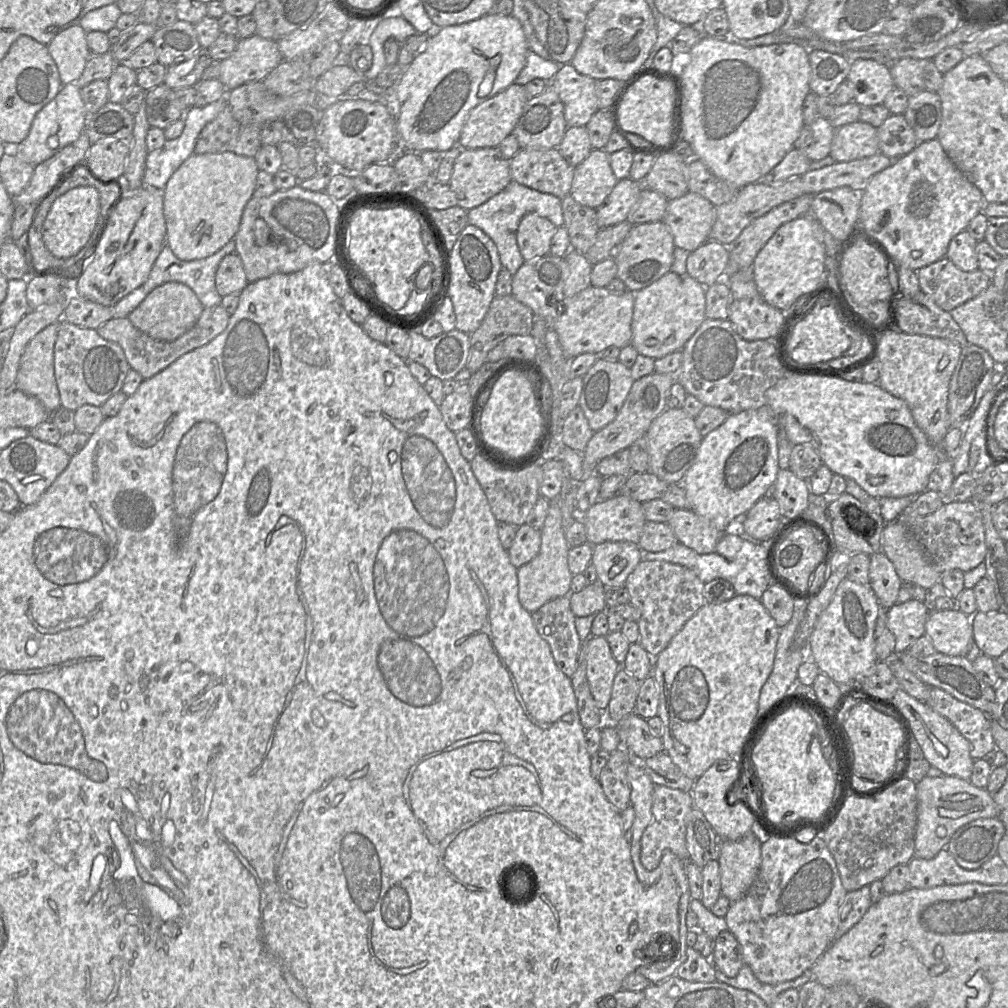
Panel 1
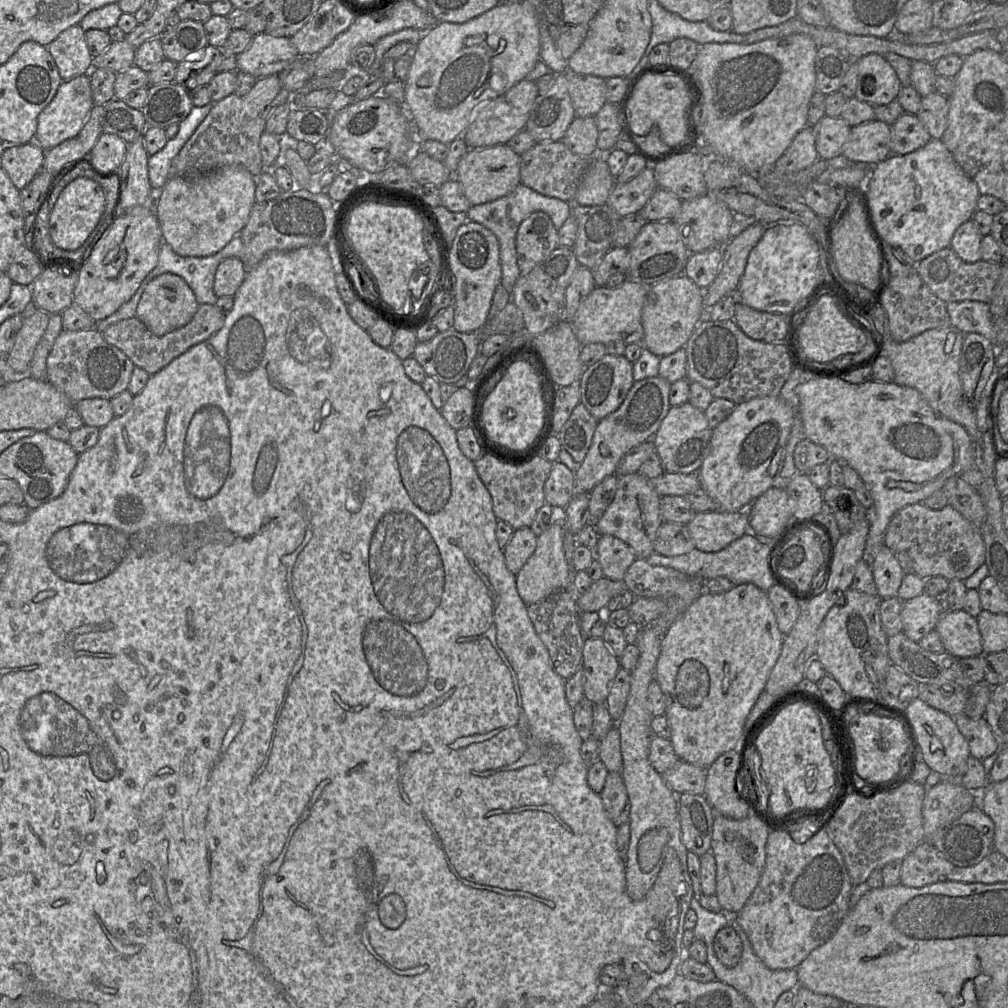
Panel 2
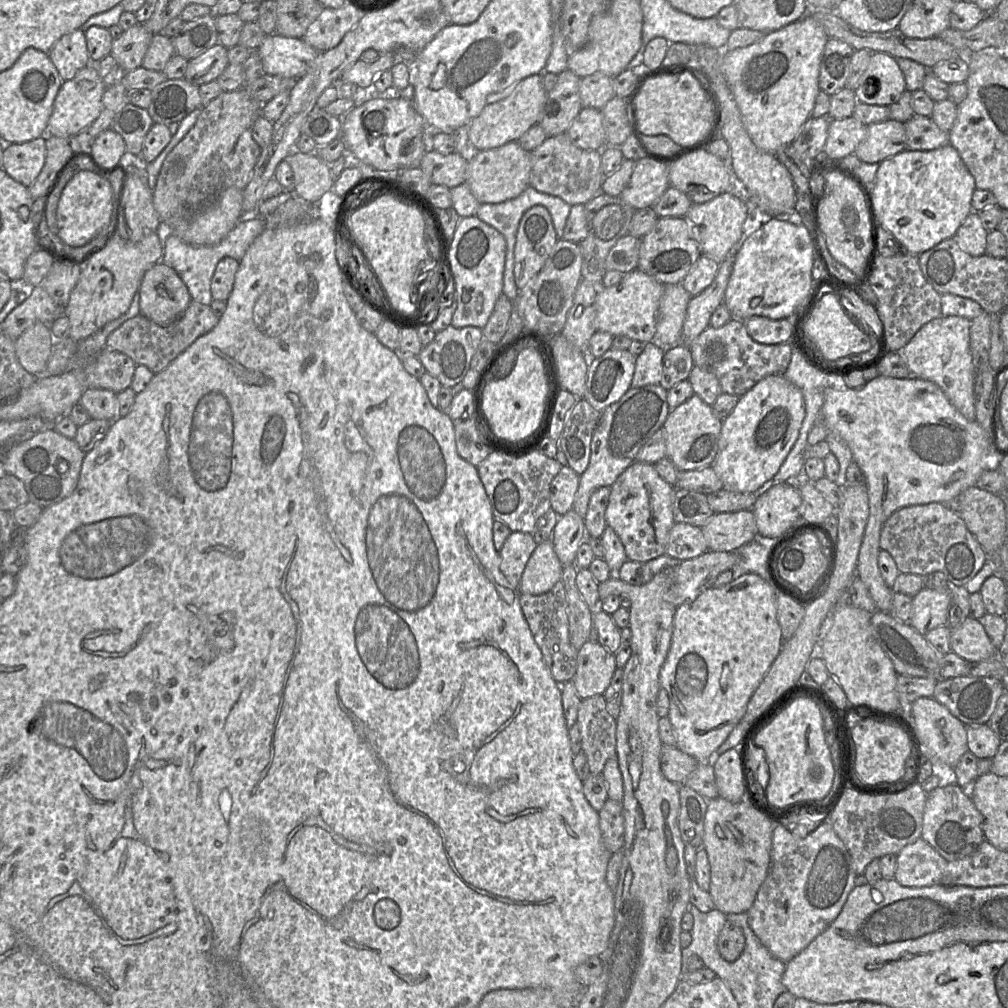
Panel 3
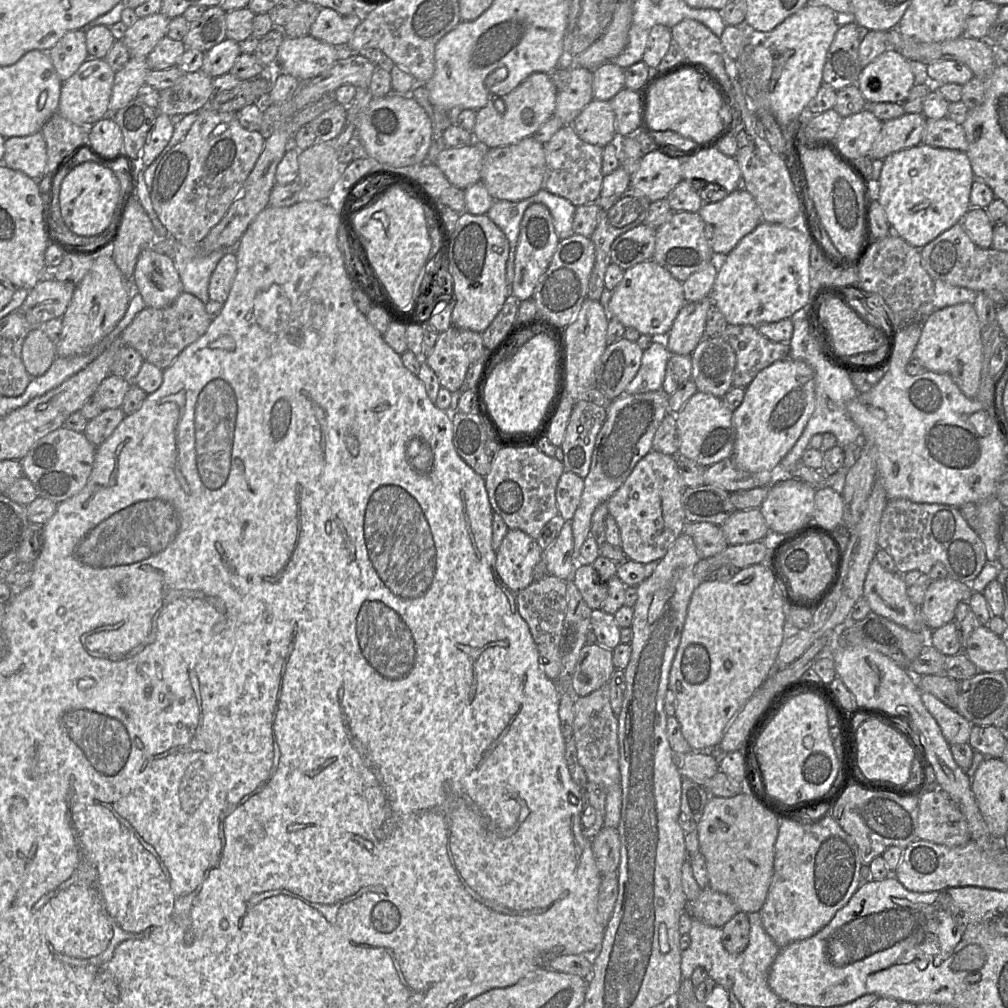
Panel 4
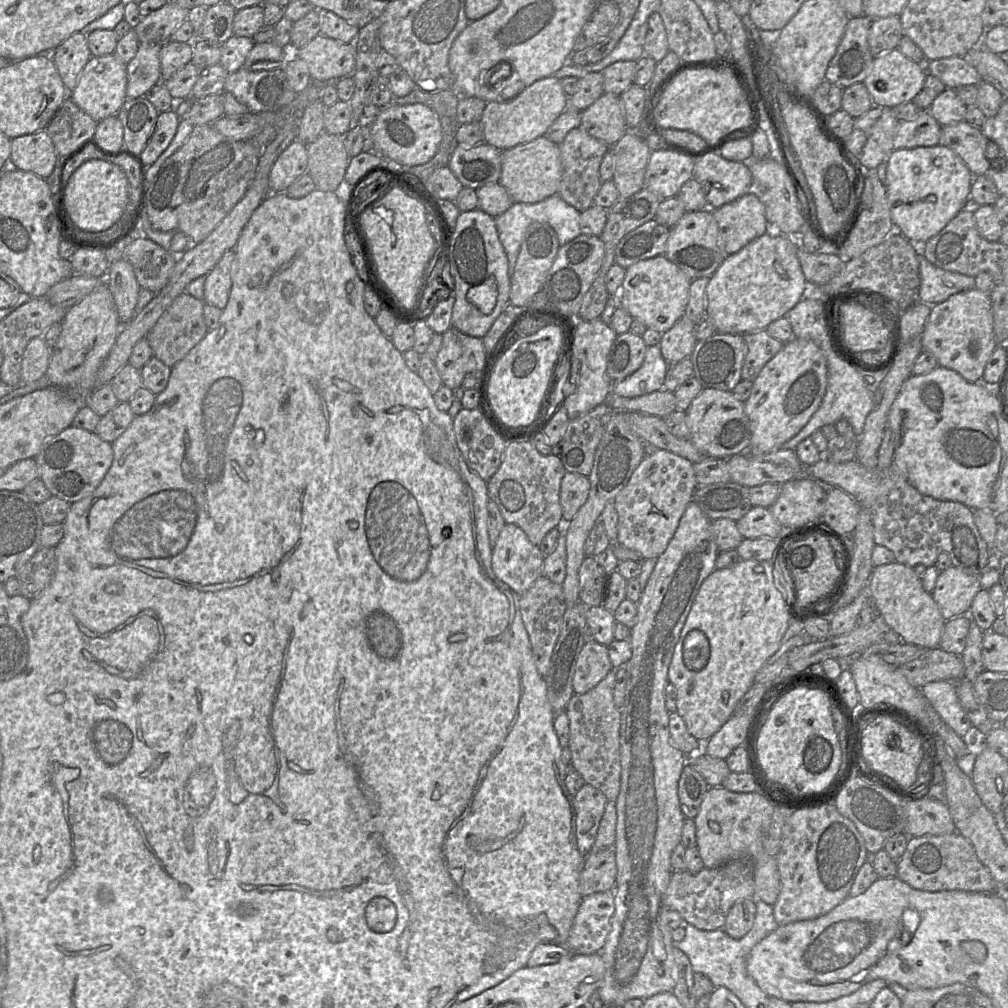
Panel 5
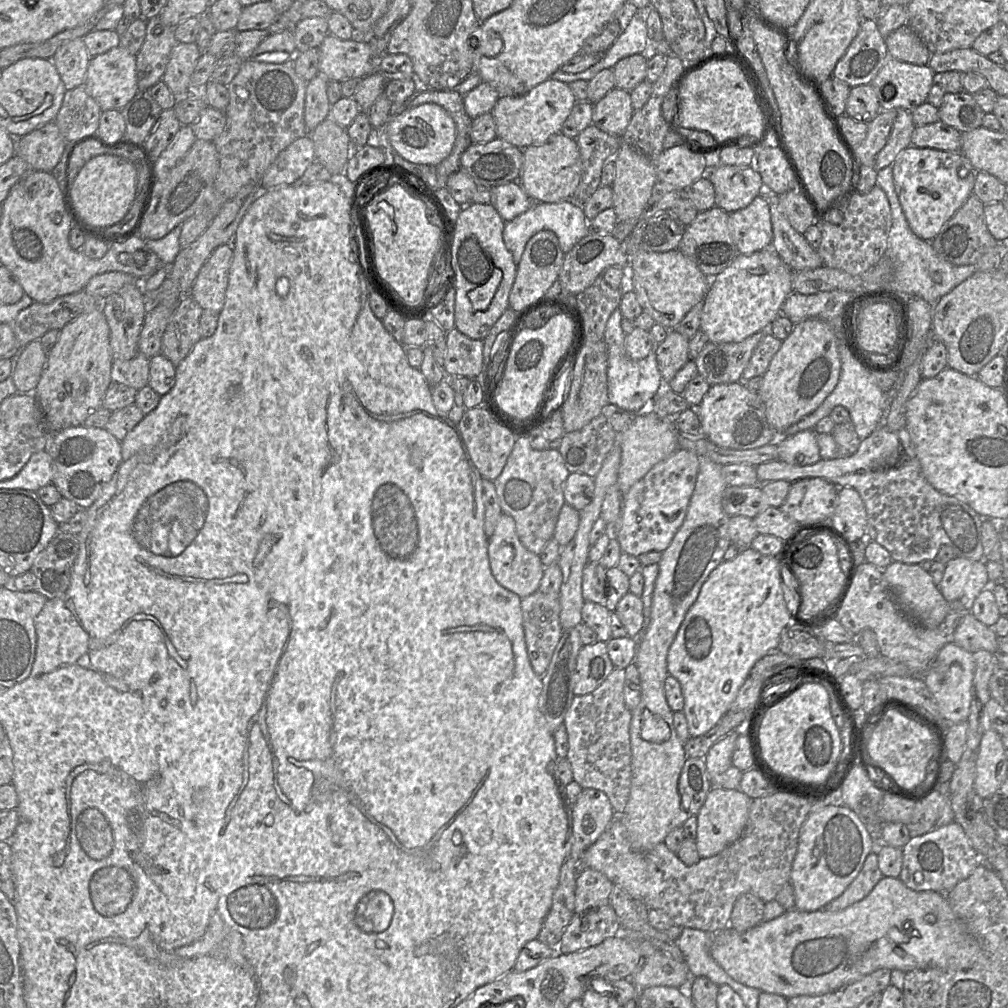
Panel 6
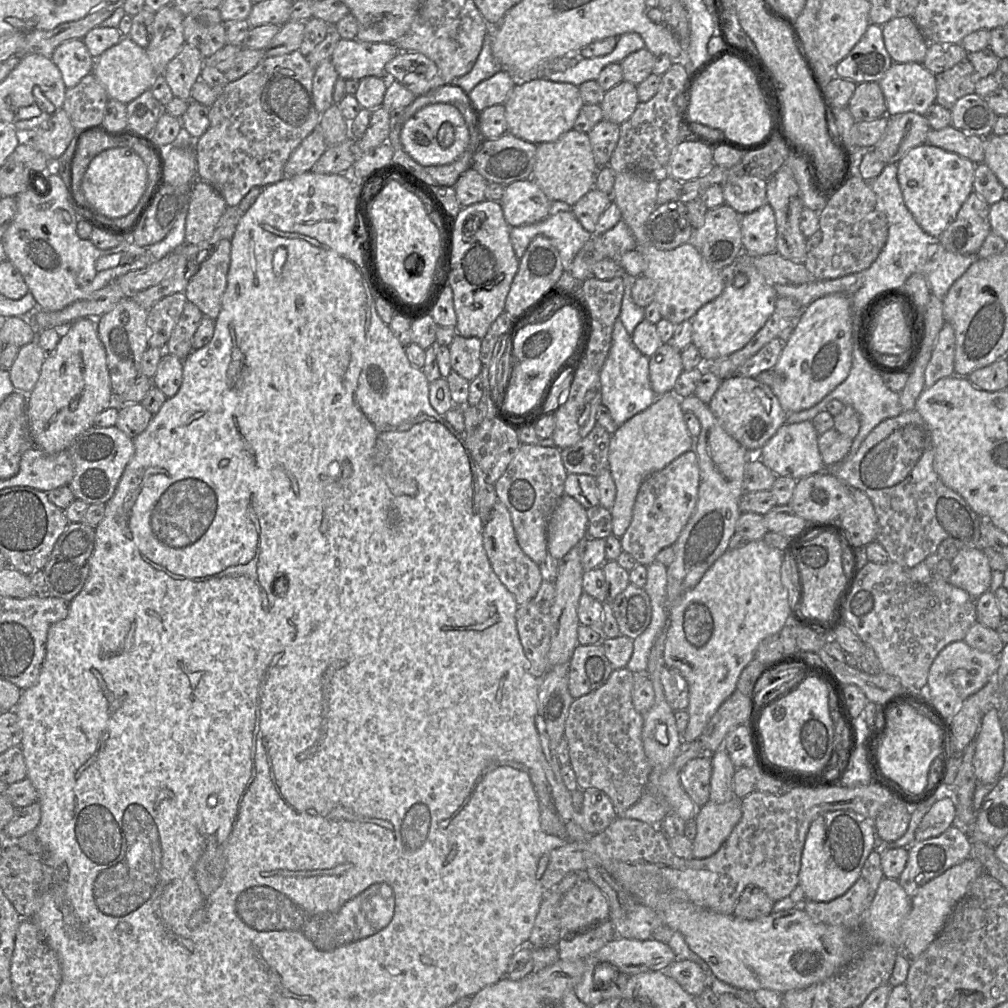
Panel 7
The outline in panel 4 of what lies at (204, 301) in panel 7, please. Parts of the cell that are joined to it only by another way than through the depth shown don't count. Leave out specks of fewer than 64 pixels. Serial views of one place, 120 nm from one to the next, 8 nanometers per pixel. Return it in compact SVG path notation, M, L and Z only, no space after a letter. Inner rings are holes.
M228 251L218 262L211 274L208 292L212 301L224 304L228 298L237 270L237 257Z

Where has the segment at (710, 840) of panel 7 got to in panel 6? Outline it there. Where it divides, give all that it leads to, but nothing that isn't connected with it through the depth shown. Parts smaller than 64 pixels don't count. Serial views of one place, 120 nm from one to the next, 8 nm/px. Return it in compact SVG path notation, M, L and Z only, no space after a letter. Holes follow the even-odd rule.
M711 788L697 814L696 847L700 858L719 854L735 842L743 833L749 816L752 800L740 790Z

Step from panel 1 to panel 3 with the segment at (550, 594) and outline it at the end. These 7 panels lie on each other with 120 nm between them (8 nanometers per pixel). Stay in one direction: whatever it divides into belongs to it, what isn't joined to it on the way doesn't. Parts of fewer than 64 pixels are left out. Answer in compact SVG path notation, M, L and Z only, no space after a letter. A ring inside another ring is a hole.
M552 541L537 544L523 571L520 594L541 595L550 591L561 580L562 569Z

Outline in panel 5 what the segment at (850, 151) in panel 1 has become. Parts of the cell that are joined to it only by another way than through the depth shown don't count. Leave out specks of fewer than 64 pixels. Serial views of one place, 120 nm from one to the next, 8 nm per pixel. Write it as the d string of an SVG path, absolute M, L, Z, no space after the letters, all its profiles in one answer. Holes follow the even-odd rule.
M922 110L912 121L899 121L894 136L893 148L907 149L921 146L939 145L942 126L928 110Z

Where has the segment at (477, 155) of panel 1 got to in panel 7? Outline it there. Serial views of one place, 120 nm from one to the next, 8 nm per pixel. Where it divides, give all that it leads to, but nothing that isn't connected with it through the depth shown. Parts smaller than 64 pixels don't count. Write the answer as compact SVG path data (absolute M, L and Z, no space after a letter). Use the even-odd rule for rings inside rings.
M572 129L554 142L537 145L535 164L529 179L532 179L553 202L553 210L571 209L595 186L599 169L594 160L588 135Z

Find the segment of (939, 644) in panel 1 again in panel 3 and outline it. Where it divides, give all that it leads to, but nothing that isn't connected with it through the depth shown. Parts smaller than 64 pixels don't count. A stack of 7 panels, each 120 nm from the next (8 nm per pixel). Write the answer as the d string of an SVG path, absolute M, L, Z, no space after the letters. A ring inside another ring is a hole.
M967 617L956 628L951 628L951 651L967 662L979 662L998 656L983 625L973 617Z

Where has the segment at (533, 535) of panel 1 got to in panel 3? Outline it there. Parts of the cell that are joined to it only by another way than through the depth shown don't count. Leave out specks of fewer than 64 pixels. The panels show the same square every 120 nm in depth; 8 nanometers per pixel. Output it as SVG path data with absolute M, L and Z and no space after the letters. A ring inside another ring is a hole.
M515 531L505 540L500 555L500 570L514 587L520 585L525 566L534 552L537 543L532 534Z

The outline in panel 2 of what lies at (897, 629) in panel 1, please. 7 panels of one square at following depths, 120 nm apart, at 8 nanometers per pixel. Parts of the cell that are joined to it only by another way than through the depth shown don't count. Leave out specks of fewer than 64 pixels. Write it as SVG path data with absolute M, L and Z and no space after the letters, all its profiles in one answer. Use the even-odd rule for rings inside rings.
M924 592L904 601L901 609L902 632L912 641L920 641L935 629L944 609L944 604Z

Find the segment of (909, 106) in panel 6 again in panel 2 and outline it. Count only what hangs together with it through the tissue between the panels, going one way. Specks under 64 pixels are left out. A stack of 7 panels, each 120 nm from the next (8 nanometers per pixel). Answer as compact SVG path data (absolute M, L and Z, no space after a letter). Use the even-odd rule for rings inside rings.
M872 53L854 60L858 65L854 98L872 106L888 104L897 98L902 85L883 55Z

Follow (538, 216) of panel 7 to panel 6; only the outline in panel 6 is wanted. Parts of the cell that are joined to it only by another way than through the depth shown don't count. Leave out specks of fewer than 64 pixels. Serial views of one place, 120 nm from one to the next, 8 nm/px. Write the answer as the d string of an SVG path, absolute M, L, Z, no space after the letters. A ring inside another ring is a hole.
M518 181L491 187L490 191L490 204L497 210L504 222L513 220L533 205L533 200Z

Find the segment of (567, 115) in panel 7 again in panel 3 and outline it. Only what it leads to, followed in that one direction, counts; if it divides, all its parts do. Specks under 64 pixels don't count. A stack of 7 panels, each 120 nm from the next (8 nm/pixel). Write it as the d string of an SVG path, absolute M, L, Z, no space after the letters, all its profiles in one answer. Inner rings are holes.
M535 74L519 81L500 98L491 100L469 123L469 141L472 148L488 150L517 141L527 130L538 124L547 93L543 86L543 75Z

